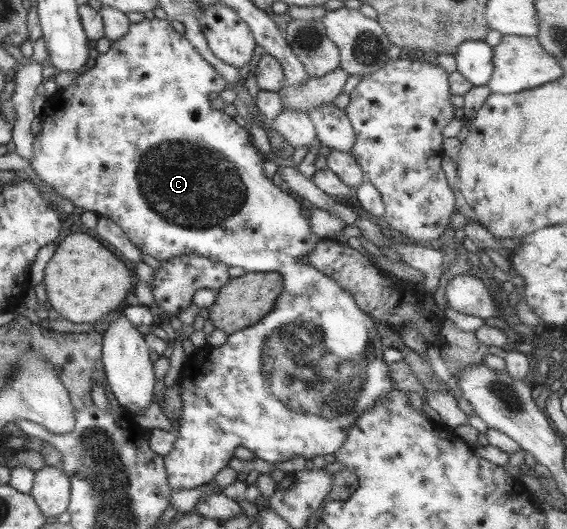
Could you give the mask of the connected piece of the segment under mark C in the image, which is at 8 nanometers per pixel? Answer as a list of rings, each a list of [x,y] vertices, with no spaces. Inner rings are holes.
[[[144,18],[143,21],[130,23],[127,32],[121,38],[110,41],[109,49],[98,54],[97,63],[91,69],[75,77],[70,85],[57,88],[57,91],[46,99],[40,115],[41,132],[34,137],[33,158],[30,162],[31,170],[37,178],[58,197],[69,200],[73,207],[82,208],[83,211],[91,210],[98,217],[115,222],[129,242],[144,255],[151,256],[161,263],[169,258],[198,255],[214,262],[221,262],[227,268],[242,268],[246,273],[275,272],[284,282],[281,297],[257,324],[226,335],[226,341],[221,346],[201,349],[184,363],[183,373],[177,379],[180,387],[181,414],[174,423],[176,437],[172,449],[163,457],[167,482],[171,490],[197,488],[208,484],[221,468],[228,466],[229,460],[233,458],[233,450],[237,446],[247,448],[265,467],[291,460],[294,456],[302,456],[305,459],[312,459],[314,456],[329,458],[343,444],[353,421],[367,408],[375,406],[375,400],[383,398],[387,391],[393,389],[388,377],[387,363],[382,359],[382,351],[385,348],[379,341],[379,334],[375,330],[372,318],[359,310],[351,295],[337,282],[305,263],[305,256],[313,250],[315,243],[321,240],[311,232],[304,216],[305,210],[290,192],[282,192],[263,175],[262,164],[265,156],[259,155],[249,141],[251,136],[247,127],[240,128],[233,121],[232,115],[215,110],[209,105],[207,93],[219,93],[226,86],[223,77],[203,60],[182,34],[172,29],[167,19]]]

